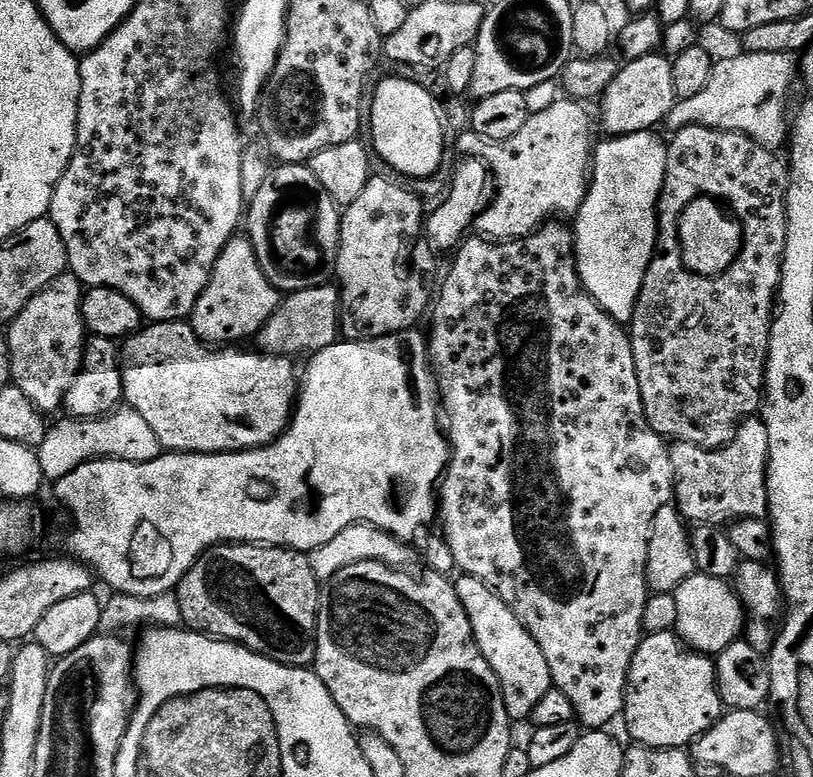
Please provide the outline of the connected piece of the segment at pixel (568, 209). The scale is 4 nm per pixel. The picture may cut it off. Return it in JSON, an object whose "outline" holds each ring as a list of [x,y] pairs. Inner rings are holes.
{"outline":[[[563,99],[537,112],[535,109],[514,138],[485,141],[471,130],[461,134],[460,148],[464,154],[483,160],[496,178],[496,196],[476,218],[474,232],[477,237],[493,242],[521,240],[553,218],[575,217],[582,206],[588,193],[594,151],[592,120],[581,101]]]}

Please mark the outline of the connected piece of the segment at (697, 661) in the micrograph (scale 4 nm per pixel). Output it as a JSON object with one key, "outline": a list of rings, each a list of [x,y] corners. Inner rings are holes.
{"outline":[[[675,631],[654,632],[641,639],[628,671],[628,689],[624,699],[622,724],[628,727],[637,745],[646,748],[687,749],[696,737],[720,721],[726,709],[720,701],[716,685],[716,666],[713,657],[694,652],[683,643]]]}

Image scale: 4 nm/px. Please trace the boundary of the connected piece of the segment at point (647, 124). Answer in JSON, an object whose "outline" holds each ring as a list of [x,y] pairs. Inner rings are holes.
{"outline":[[[667,55],[643,56],[627,61],[623,66],[625,68],[609,82],[604,92],[604,101],[600,104],[600,116],[604,119],[608,136],[646,132],[655,129],[655,124],[663,125],[678,99],[674,90],[672,60]]]}

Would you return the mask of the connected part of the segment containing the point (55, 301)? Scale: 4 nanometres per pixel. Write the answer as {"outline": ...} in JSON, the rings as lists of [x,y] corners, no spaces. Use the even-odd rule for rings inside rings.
{"outline":[[[71,274],[58,277],[50,282],[22,309],[7,325],[6,335],[9,344],[9,357],[12,359],[11,383],[30,398],[37,412],[49,414],[56,412],[68,400],[68,391],[71,390],[80,375],[84,362],[84,349],[86,347],[86,329],[84,326],[83,302],[86,288],[80,279]]]}

